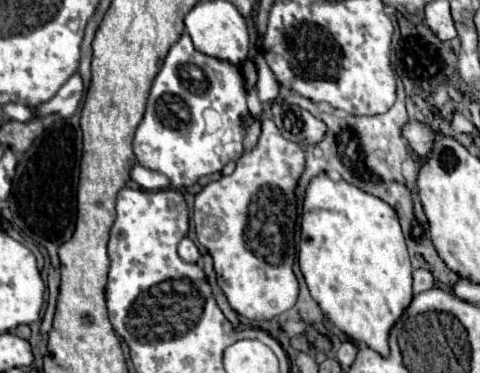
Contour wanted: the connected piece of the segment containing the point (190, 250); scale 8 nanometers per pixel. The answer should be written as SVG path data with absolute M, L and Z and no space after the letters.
M184 238L184 240L180 242L180 246L178 246L178 256L180 256L182 260L186 260L188 264L196 264L198 258L200 258L200 252L198 252L196 244L194 244L190 238Z

